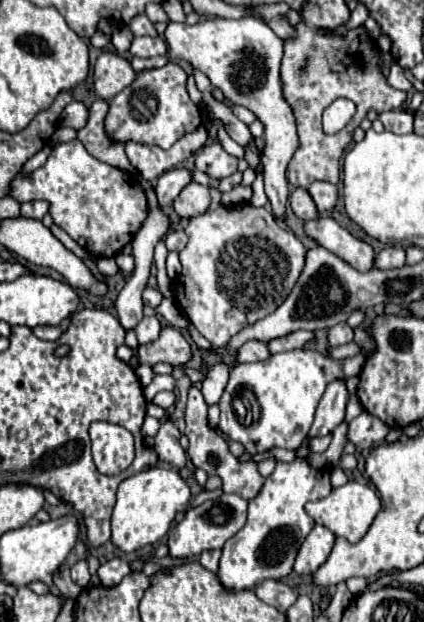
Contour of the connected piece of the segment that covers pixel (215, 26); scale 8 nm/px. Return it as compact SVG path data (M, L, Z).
M211 17L195 25L169 21L165 39L169 45L171 59L189 61L193 69L205 73L209 81L217 89L221 89L223 97L231 105L247 107L263 123L265 145L261 149L261 165L263 165L265 193L271 201L273 213L283 217L289 197L289 183L285 171L287 171L287 163L295 153L295 147L299 145L295 131L295 115L287 99L283 99L283 83L279 75L279 63L283 59L283 41L261 19L255 17L241 17L241 19Z

